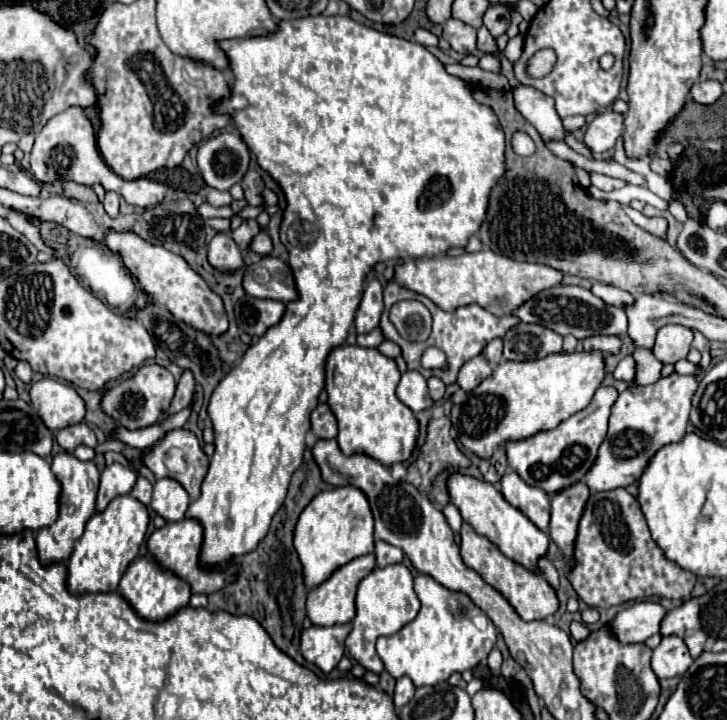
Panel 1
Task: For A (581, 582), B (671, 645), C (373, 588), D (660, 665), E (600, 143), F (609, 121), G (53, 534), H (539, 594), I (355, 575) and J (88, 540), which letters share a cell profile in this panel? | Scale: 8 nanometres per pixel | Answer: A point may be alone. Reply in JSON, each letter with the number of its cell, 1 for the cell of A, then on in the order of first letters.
{"A":1,"B":2,"C":3,"D":2,"E":4,"F":4,"G":5,"H":6,"I":7,"J":8}

